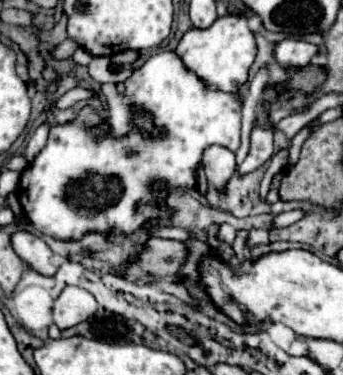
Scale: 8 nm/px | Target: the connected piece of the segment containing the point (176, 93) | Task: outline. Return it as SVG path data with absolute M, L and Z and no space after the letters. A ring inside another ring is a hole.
M162 51L150 57L142 69L136 69L126 81L128 89L122 97L114 83L102 85L102 97L106 97L110 105L108 139L98 143L86 133L86 129L98 125L100 119L92 107L84 107L72 123L50 129L46 147L24 169L16 195L24 213L40 233L58 239L80 239L88 231L110 233L116 229L134 233L144 221L170 215L166 207L154 205L154 201L166 197L166 193L150 193L150 183L190 189L196 185L196 167L206 147L222 145L234 147L234 151L240 147L238 95L206 89L200 77L190 71L174 51ZM128 105L150 109L156 117L156 125L164 127L168 135L164 139L144 139L132 125L136 111ZM90 177L118 177L118 181L122 181L122 197L118 197L118 201L110 201L106 209L88 209L102 211L102 219L78 219L78 209L86 209L78 193L82 193L82 181L90 181Z

